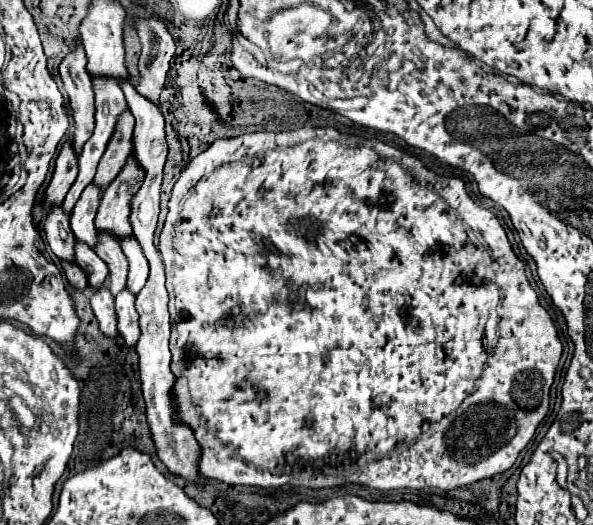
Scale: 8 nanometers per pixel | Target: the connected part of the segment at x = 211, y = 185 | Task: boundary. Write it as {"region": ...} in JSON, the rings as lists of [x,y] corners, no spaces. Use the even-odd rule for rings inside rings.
{"region":[[[309,126],[293,130],[293,132],[281,132],[281,134],[255,132],[255,134],[243,134],[237,138],[215,140],[205,152],[201,152],[199,156],[195,156],[189,162],[189,166],[181,172],[177,184],[173,186],[173,192],[169,198],[169,214],[167,214],[165,226],[163,226],[161,236],[159,236],[159,250],[161,250],[163,262],[165,262],[165,274],[167,274],[172,335],[175,335],[175,340],[177,340],[177,346],[171,344],[171,348],[173,350],[179,346],[183,348],[181,358],[185,358],[185,366],[181,366],[179,372],[183,378],[189,380],[189,396],[191,396],[191,400],[176,400],[177,418],[193,428],[195,438],[203,448],[199,472],[205,478],[219,480],[225,484],[245,484],[245,486],[251,484],[251,486],[261,486],[261,488],[281,488],[285,484],[289,484],[289,486],[303,486],[303,488],[319,490],[319,488],[335,488],[335,486],[343,486],[343,484],[361,484],[361,486],[377,488],[383,492],[395,490],[395,488],[451,490],[451,488],[475,484],[483,478],[493,478],[495,474],[503,474],[505,470],[509,470],[509,466],[515,464],[521,450],[533,438],[539,422],[547,416],[549,390],[551,390],[563,348],[561,348],[557,330],[551,322],[551,316],[539,304],[535,290],[527,282],[525,265],[513,254],[509,240],[507,240],[507,234],[501,228],[497,216],[471,200],[461,178],[439,176],[433,170],[429,170],[427,166],[423,166],[423,162],[417,160],[415,156],[401,152],[397,148],[391,148],[381,140],[363,140],[357,136],[339,134],[333,128],[309,128]]]}

